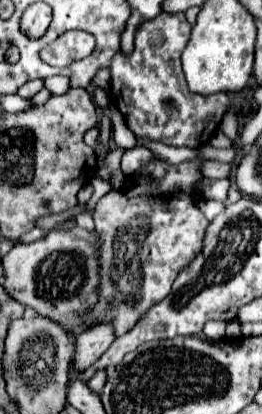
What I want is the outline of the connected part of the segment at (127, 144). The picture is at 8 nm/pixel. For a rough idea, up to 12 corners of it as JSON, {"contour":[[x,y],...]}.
{"contour":[[117,107],[111,109],[113,141],[121,149],[137,147],[133,131],[127,127]]}

